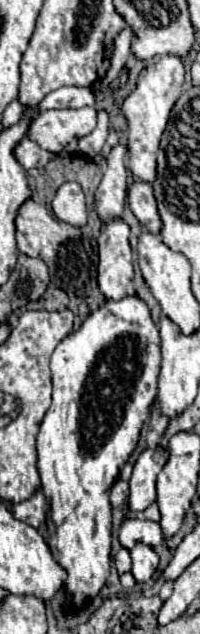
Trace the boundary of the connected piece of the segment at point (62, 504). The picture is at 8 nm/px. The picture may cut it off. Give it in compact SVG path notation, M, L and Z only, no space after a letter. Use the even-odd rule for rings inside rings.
M136 295L134 297L124 297L118 303L116 301L106 301L98 311L88 315L88 319L82 323L82 327L76 333L70 333L54 349L52 361L50 361L50 369L52 369L52 383L54 383L52 405L46 411L44 421L40 425L40 433L38 433L38 471L40 471L40 477L42 477L42 491L44 491L46 499L50 499L50 511L48 511L48 547L52 551L54 559L68 573L66 583L64 583L66 597L68 597L68 607L70 609L82 609L88 601L92 601L100 593L100 589L104 587L104 583L106 583L106 579L110 575L110 535L112 535L110 487L118 479L118 473L120 473L122 465L128 461L130 453L134 451L134 447L138 443L138 437L140 437L140 429L142 429L144 421L150 417L150 405L156 399L156 381L158 381L158 373L160 373L160 335L158 335L158 327L154 325L154 321L150 317L150 309Z

